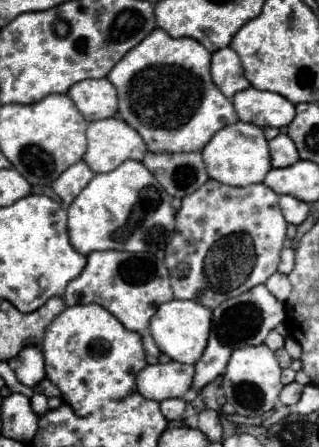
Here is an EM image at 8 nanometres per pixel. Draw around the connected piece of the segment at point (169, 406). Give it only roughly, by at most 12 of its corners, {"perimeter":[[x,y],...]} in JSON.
{"perimeter":[[183,399],[161,401],[161,413],[167,421],[183,417]]}

